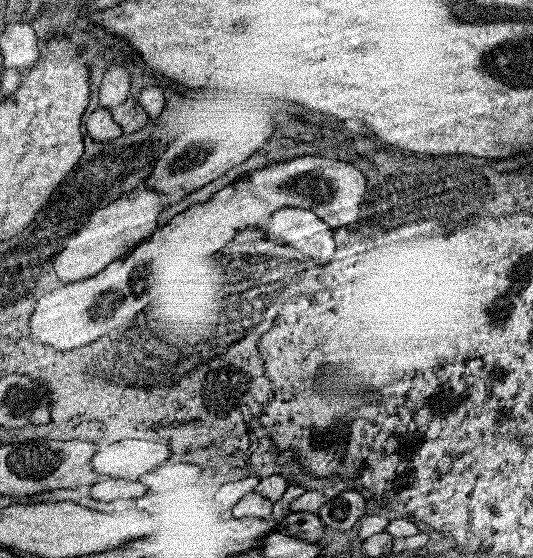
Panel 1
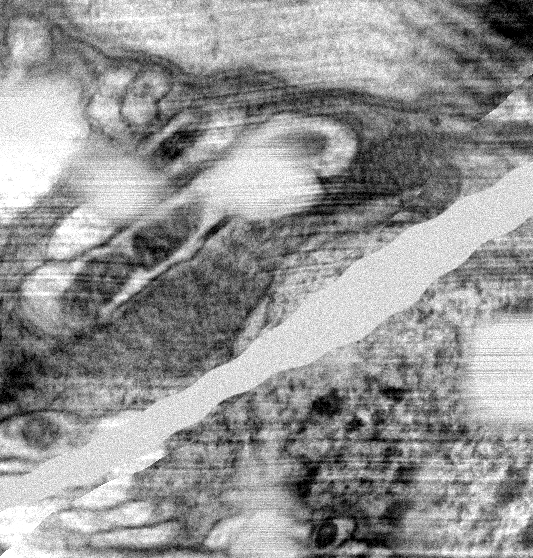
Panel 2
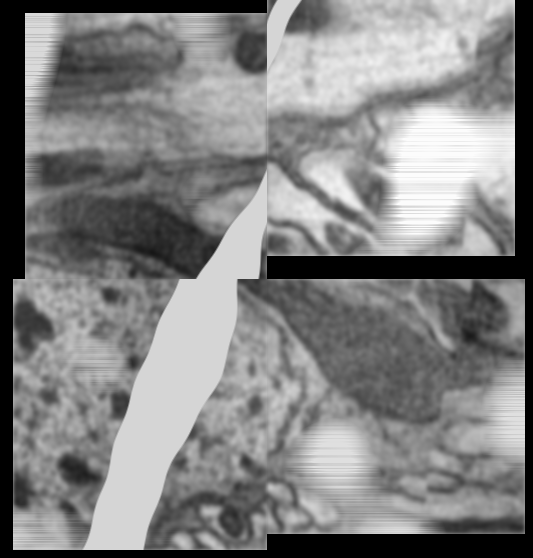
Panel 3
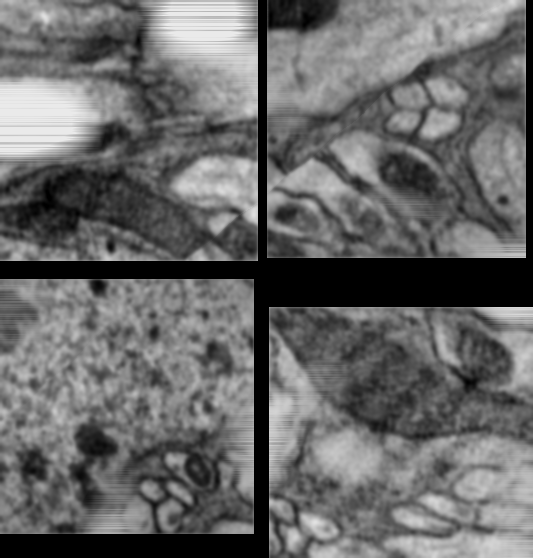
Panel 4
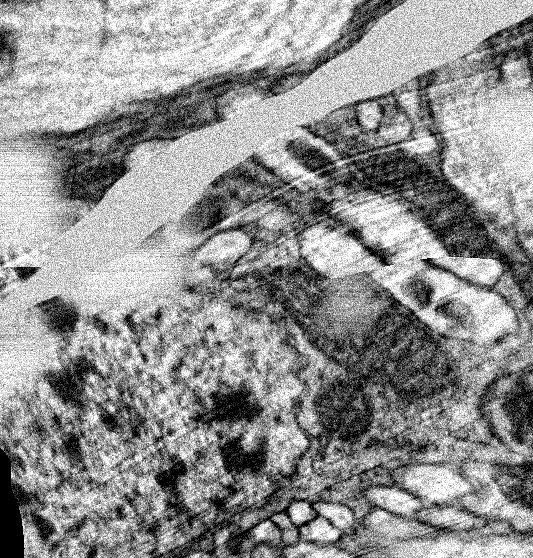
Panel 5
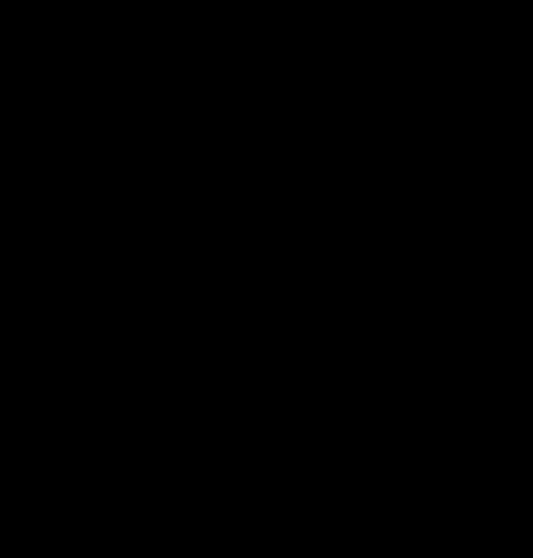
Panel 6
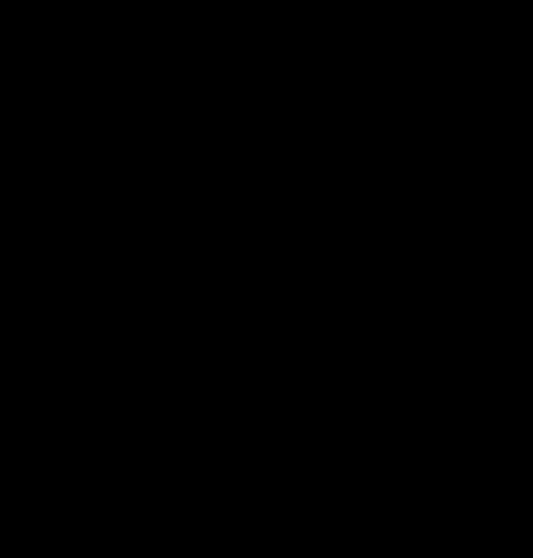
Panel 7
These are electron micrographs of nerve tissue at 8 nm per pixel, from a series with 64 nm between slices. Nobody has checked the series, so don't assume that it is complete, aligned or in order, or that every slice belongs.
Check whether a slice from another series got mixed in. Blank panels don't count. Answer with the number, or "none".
none

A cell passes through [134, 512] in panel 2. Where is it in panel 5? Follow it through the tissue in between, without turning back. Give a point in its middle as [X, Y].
[398, 504]

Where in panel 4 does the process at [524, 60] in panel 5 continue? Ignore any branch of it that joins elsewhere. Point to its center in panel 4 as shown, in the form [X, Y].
[515, 71]

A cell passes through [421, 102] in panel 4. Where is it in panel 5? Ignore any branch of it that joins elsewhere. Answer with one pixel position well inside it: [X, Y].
[369, 112]

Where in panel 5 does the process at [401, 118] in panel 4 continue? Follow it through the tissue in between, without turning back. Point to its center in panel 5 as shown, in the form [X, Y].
[397, 126]

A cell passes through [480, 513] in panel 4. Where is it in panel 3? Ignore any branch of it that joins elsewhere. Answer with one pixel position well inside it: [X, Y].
[479, 472]

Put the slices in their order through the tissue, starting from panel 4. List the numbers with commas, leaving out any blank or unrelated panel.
4, 3, 2, 1, 5

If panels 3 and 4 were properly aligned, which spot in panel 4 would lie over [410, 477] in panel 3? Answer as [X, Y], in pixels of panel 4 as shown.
[411, 492]

